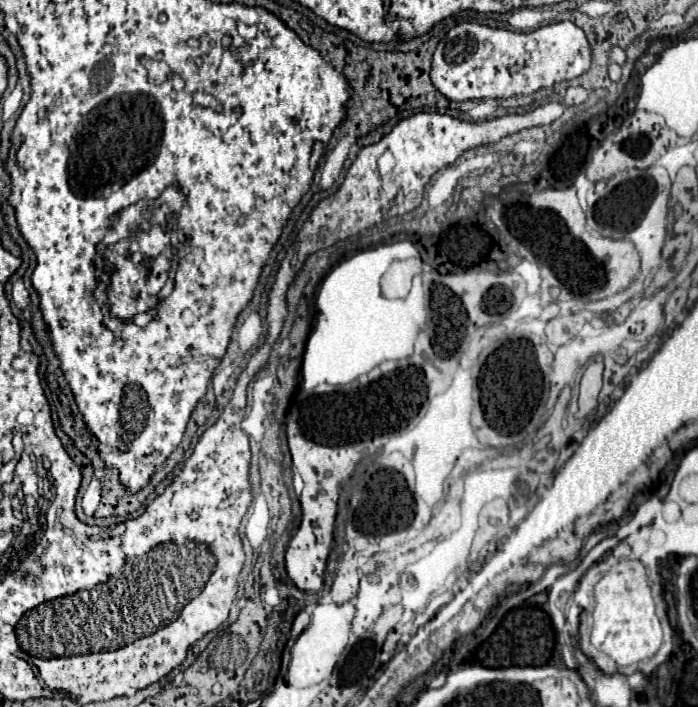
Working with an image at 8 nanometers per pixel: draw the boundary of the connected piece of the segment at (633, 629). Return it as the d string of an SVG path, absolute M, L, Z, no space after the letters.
M618 561L594 587L594 627L592 645L614 659L616 665L634 665L652 657L662 643L662 627L654 613L654 599L646 581L646 569L640 561Z

